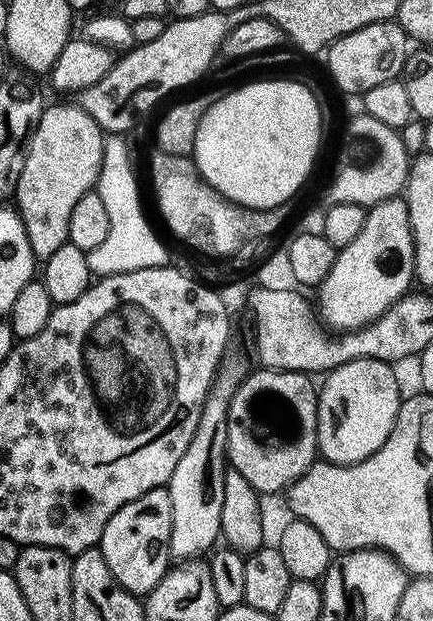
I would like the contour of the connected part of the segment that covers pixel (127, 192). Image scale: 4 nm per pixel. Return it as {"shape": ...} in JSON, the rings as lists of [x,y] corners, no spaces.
{"shape":[[[111,135],[103,143],[103,162],[99,172],[97,192],[109,210],[109,235],[101,242],[101,247],[89,251],[87,262],[96,278],[112,277],[118,273],[141,271],[149,267],[168,264],[167,249],[159,242],[157,234],[151,230],[147,217],[143,214],[143,201],[139,198],[139,181],[127,154],[127,145],[122,136]]]}

